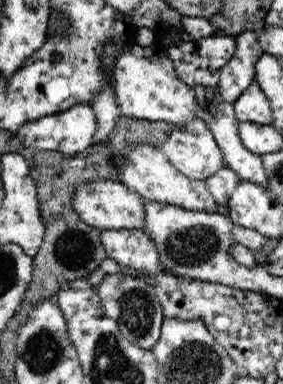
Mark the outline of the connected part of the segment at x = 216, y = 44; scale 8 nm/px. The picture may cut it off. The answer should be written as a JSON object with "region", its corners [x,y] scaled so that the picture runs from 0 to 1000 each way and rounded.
{"region":[[[760,89],[576,122],[654,219],[763,224],[777,208],[774,182],[830,141],[830,102]]]}

